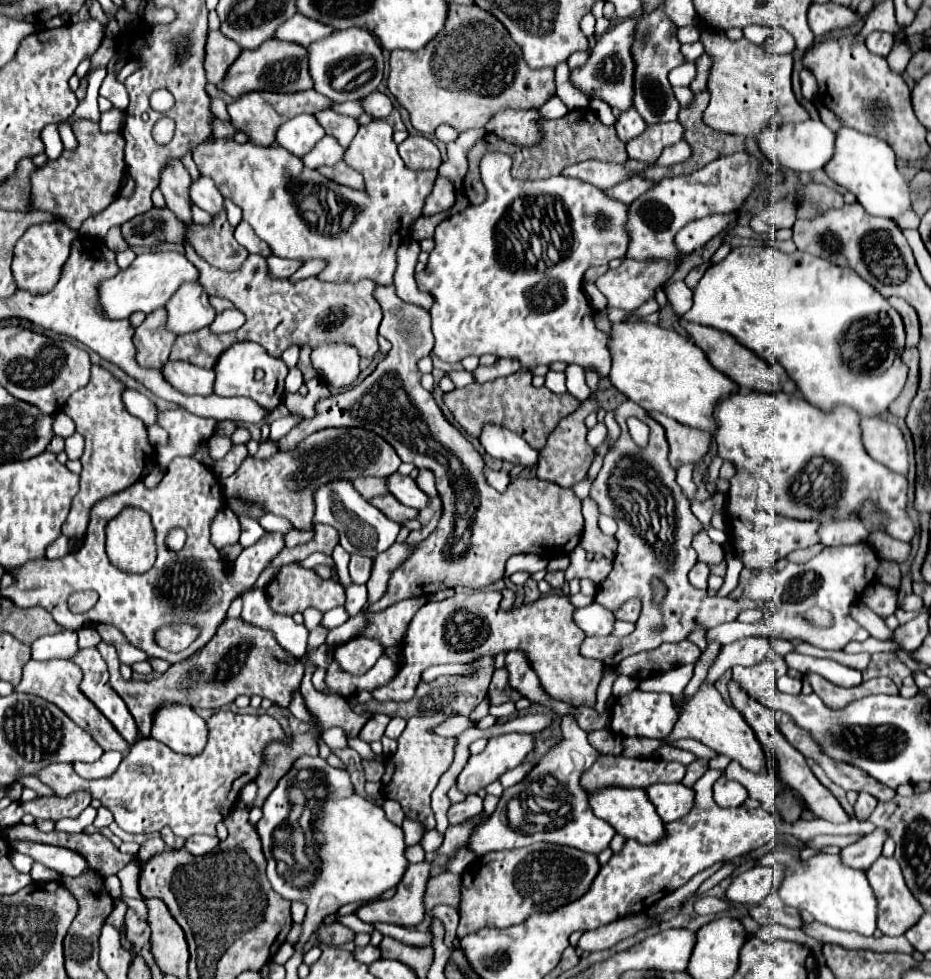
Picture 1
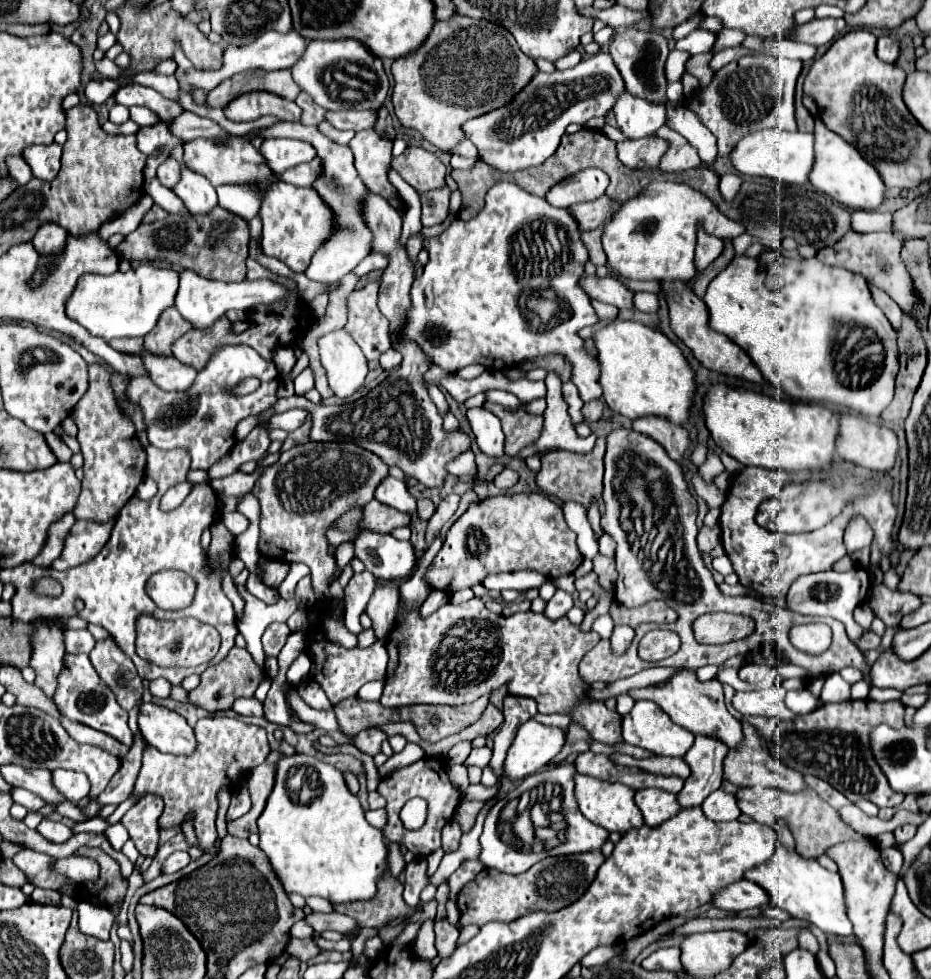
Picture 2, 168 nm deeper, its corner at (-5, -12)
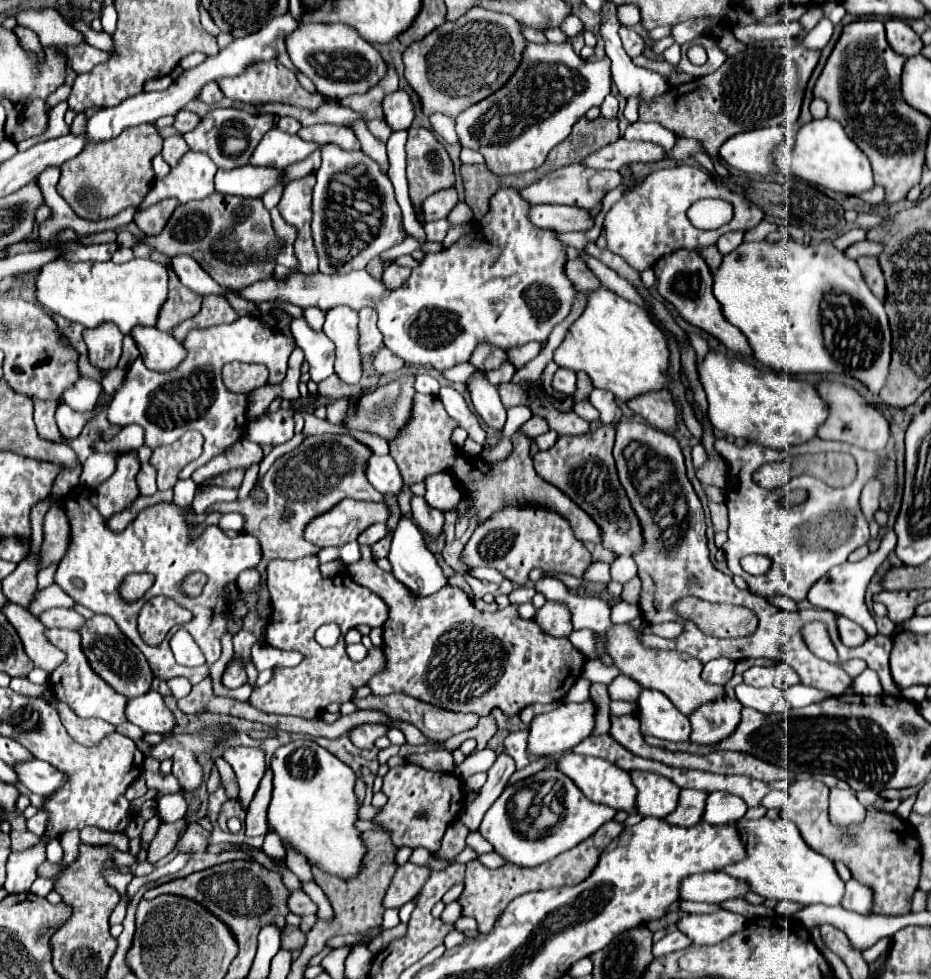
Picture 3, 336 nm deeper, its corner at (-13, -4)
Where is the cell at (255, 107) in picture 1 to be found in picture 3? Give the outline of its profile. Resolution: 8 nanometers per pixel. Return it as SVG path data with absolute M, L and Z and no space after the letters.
M258 62L258 66L250 66L250 70L246 70L246 74L240 74L238 78L220 78L218 84L220 84L220 90L224 92L226 98L246 102L252 106L270 104L270 102L284 102L290 106L316 110L320 106L320 102L326 102L326 96L306 92L300 86L298 78L288 68L284 68L280 62Z

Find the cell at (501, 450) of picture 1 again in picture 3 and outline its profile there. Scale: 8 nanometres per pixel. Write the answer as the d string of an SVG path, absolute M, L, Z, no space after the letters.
M474 372L468 378L468 390L472 396L472 404L474 410L478 412L478 416L494 430L502 430L504 422L506 422L506 408L500 402L498 390L496 386L492 386L490 382L486 382L486 378L482 378L478 372Z

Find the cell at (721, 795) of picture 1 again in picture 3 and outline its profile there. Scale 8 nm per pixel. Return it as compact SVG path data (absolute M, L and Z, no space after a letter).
M712 792L706 798L706 808L702 820L714 822L714 824L724 824L732 820L740 820L746 814L748 806L742 802L742 798L730 794L730 792Z

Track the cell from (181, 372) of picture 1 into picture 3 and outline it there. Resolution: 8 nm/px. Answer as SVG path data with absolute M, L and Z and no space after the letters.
M140 326L138 330L132 330L132 338L140 350L144 364L150 370L170 372L176 370L186 358L186 348L178 344L174 336L160 332L158 328Z

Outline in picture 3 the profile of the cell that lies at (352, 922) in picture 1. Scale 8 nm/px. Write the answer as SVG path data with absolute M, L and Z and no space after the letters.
M288 850L288 852L286 852L286 864L288 864L288 868L290 868L302 882L314 882L314 876L312 876L312 872L310 872L310 866L308 866L308 862L306 862L306 858L304 858L302 854Z

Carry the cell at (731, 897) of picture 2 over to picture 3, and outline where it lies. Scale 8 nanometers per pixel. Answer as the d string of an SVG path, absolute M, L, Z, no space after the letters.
M706 872L694 874L682 880L682 900L692 902L726 902L734 898L744 898L750 886L740 878L732 878L726 872Z

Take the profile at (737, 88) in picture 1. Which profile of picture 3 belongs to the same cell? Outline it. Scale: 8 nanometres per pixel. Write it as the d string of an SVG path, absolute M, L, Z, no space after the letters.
M748 48L728 58L714 74L672 86L658 102L640 106L638 114L642 122L658 122L676 136L698 138L708 154L718 154L718 148L734 134L776 124L796 124L804 90L818 58L820 50L782 48L780 54L774 54L770 48Z

